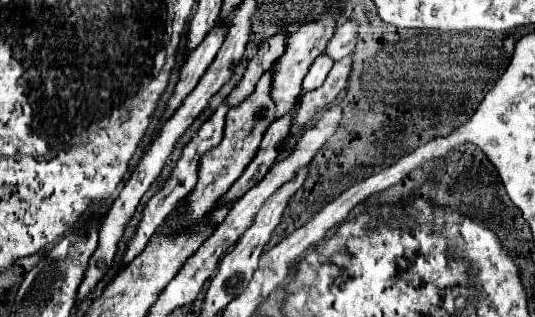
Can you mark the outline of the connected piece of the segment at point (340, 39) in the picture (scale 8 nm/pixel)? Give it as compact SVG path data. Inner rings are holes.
M345 21L343 25L339 25L333 39L327 43L327 49L325 49L327 55L331 55L335 61L349 55L355 49L359 29L361 29L361 25L357 21Z

